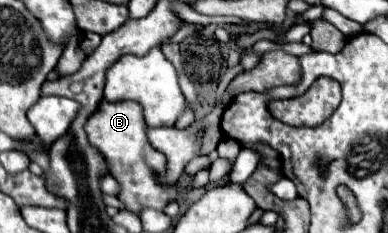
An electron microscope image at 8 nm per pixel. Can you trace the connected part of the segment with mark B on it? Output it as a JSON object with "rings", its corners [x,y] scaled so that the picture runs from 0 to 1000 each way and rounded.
{"rings":[[[263,429],[247,481],[222,515],[222,575],[237,627],[247,627],[289,738],[309,781],[309,858],[325,876],[325,901],[361,918],[366,893],[418,901],[433,867],[454,858],[459,798],[428,807],[418,790],[428,755],[428,678],[397,644],[376,592],[376,524],[366,455],[356,438],[273,438]]]}

